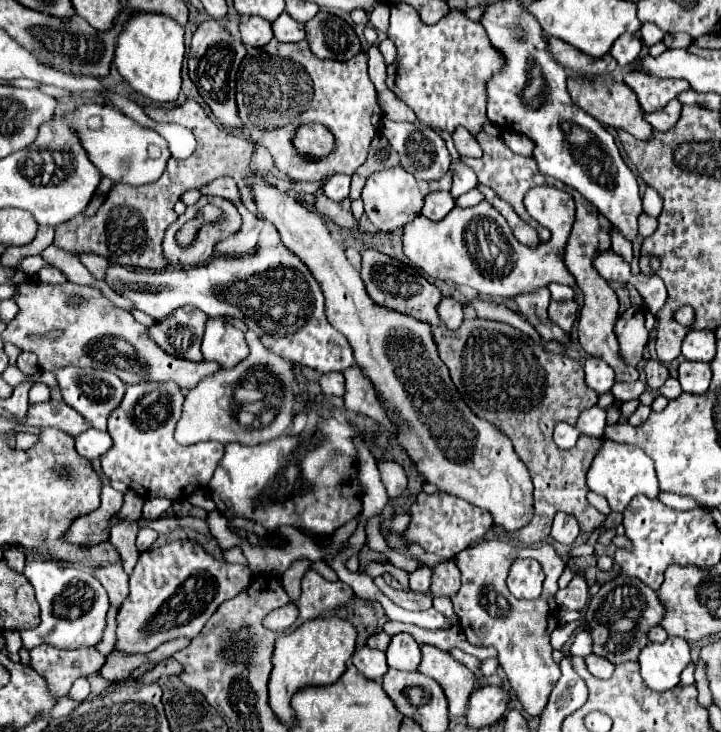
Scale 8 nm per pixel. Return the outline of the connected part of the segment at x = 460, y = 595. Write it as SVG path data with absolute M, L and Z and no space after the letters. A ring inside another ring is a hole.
M490 540L468 546L454 560L462 572L462 586L452 596L452 604L468 642L474 646L496 648L500 666L504 668L508 682L524 710L530 716L538 716L544 710L556 680L560 678L560 666L552 660L550 632L558 626L560 614L554 602L554 594L558 592L556 582L564 570L564 562L550 544L522 546L508 540ZM518 558L538 560L546 574L544 590L536 600L520 600L512 596L506 586L508 570Z

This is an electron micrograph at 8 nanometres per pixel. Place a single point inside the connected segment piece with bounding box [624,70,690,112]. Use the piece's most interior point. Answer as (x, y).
(653, 93)

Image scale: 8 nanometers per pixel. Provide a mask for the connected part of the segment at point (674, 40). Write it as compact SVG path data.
M680 32L674 35L666 34L663 42L667 48L677 49L690 47L692 45L693 40L689 34Z

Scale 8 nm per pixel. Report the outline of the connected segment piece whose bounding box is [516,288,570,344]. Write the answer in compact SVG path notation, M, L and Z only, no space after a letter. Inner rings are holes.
M548 288L536 290L532 294L520 294L516 296L518 310L528 322L540 332L544 340L556 340L556 342L570 342L570 336L564 334L556 324L548 320L548 304L550 304L550 292Z

